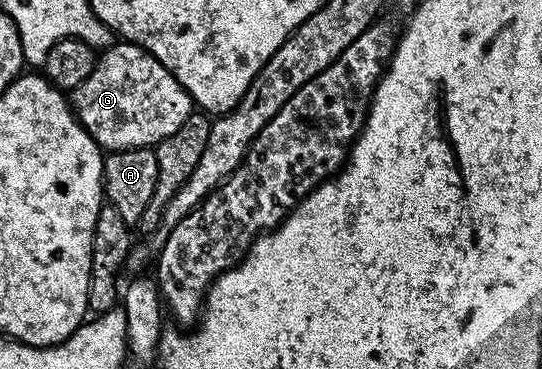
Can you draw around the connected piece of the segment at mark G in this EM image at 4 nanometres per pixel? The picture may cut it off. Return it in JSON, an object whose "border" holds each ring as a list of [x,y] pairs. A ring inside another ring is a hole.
{"border":[[[118,40],[97,55],[92,76],[72,91],[72,109],[97,146],[113,152],[137,146],[157,147],[188,120],[192,99],[156,56],[135,42]]]}

